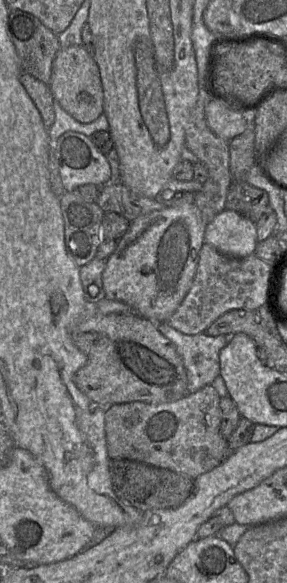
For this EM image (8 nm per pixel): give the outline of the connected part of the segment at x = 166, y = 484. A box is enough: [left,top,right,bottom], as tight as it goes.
[109,458,194,512]

